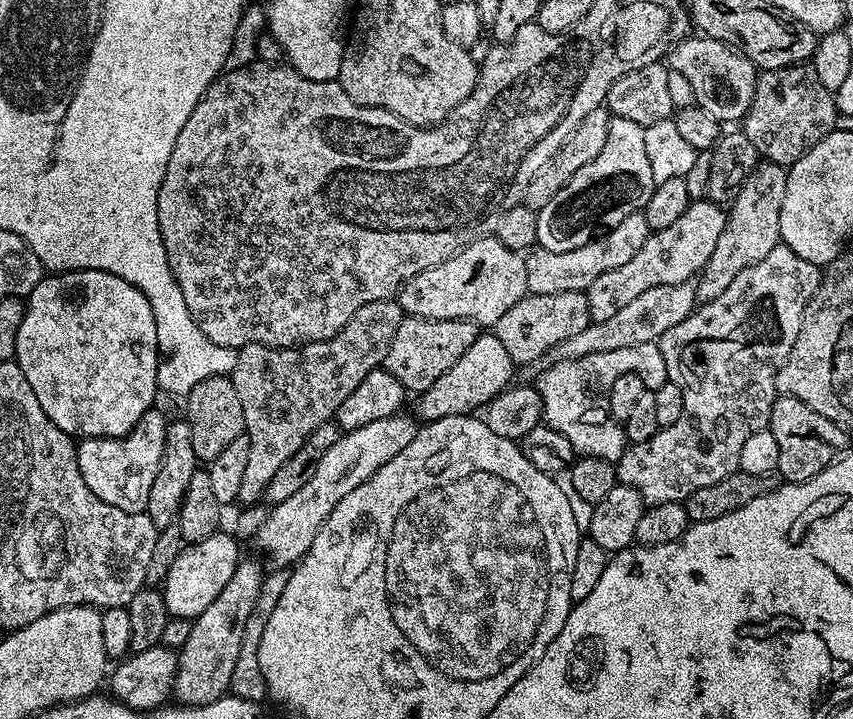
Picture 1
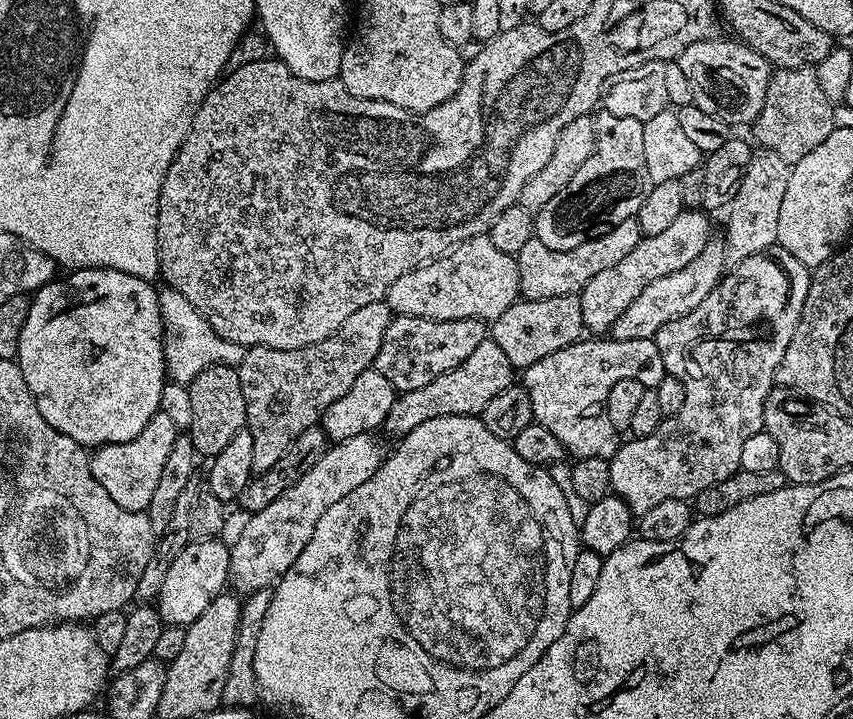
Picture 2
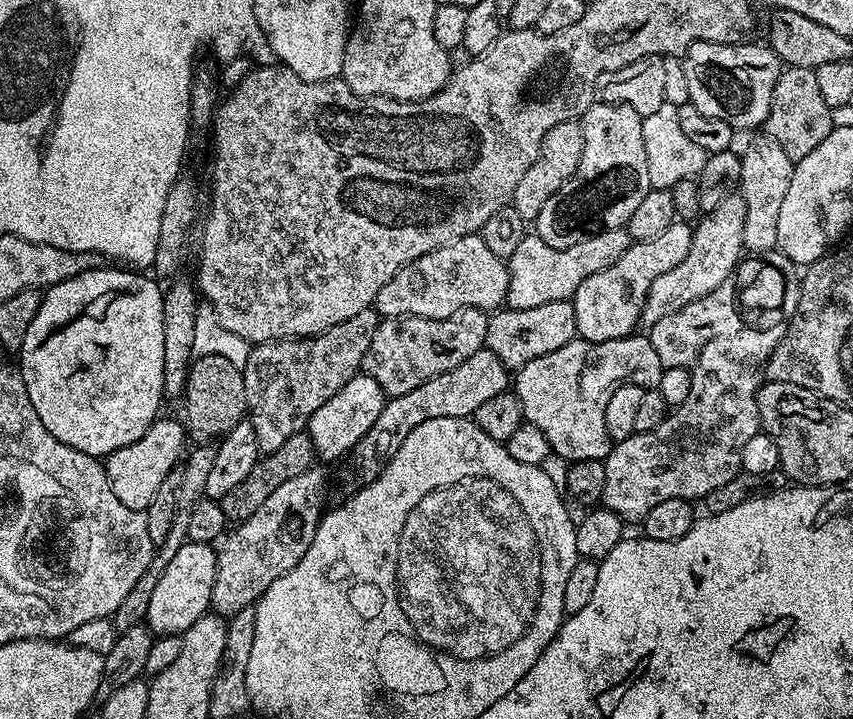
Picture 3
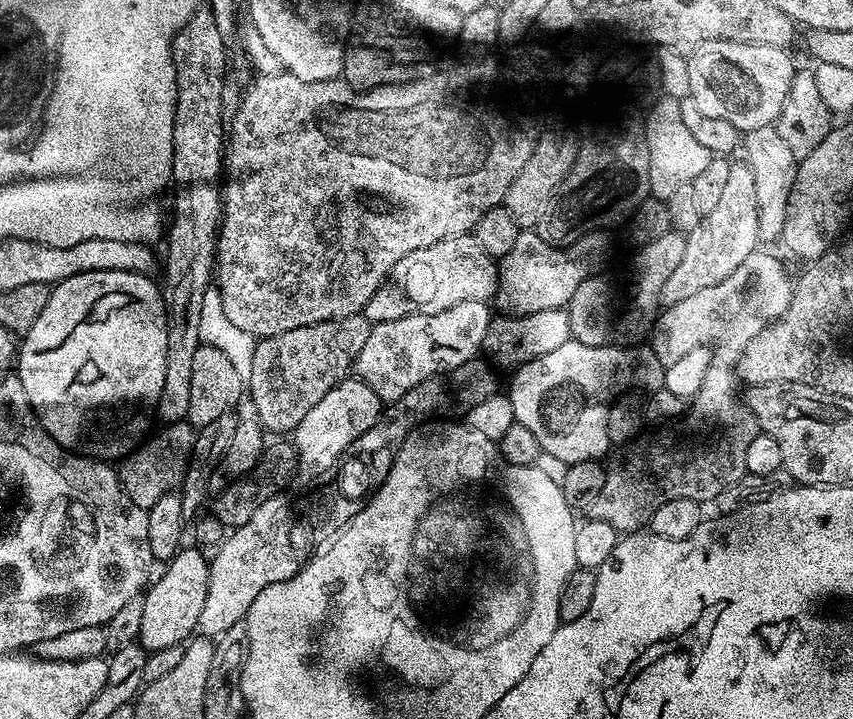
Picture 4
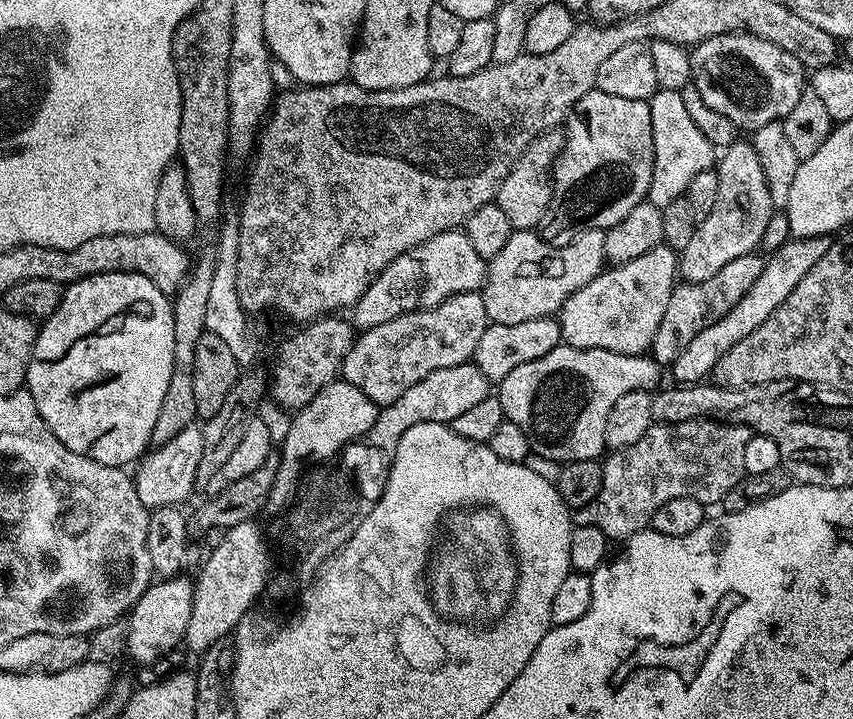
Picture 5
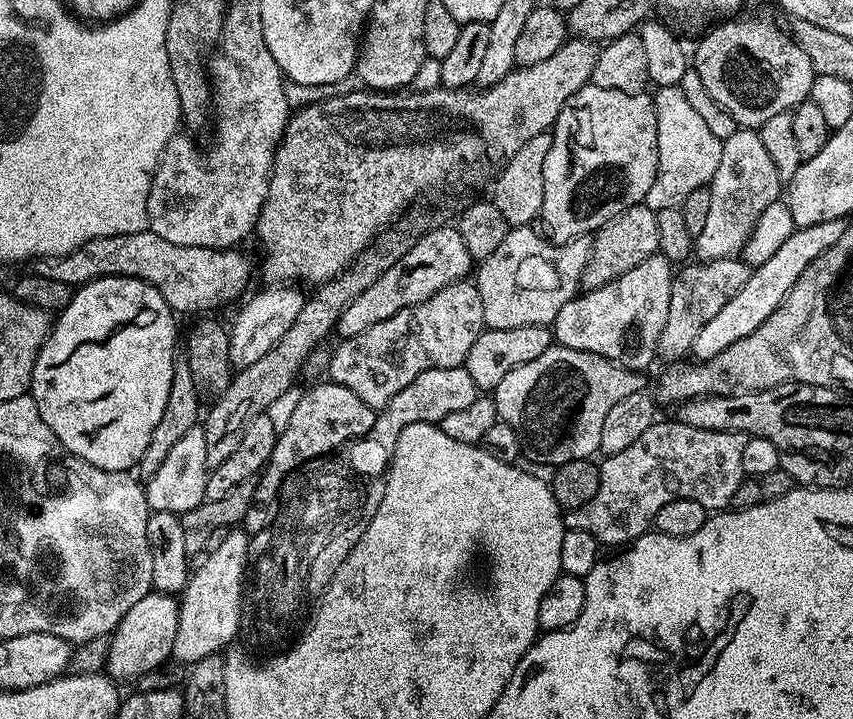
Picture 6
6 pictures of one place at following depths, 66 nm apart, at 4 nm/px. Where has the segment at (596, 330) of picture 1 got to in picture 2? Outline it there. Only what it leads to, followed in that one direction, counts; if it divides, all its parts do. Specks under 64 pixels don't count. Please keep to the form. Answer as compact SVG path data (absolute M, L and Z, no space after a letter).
M710 238L692 262L681 270L666 274L655 282L650 282L642 293L634 298L634 302L623 311L621 317L614 322L611 337L620 341L636 341L653 339L656 332L676 317L682 317L697 309L706 298L715 291L726 270L727 251L724 242L718 238Z

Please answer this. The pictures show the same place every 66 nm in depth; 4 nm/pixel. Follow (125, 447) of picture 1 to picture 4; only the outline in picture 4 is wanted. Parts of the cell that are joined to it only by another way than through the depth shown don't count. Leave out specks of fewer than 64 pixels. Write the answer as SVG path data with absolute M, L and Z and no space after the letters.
M189 422L172 432L157 435L137 456L126 465L126 481L134 502L146 509L153 508L158 502L179 497L190 482L190 470L198 458L200 428Z

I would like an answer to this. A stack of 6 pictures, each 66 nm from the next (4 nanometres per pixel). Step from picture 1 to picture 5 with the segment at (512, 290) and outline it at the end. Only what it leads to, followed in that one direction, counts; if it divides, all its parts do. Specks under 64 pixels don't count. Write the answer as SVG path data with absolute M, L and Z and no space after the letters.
M462 230L443 232L409 252L403 252L376 275L367 290L351 309L350 319L357 329L382 326L390 318L398 318L419 308L433 308L459 292L480 292L484 287L486 261L474 250L470 238Z

